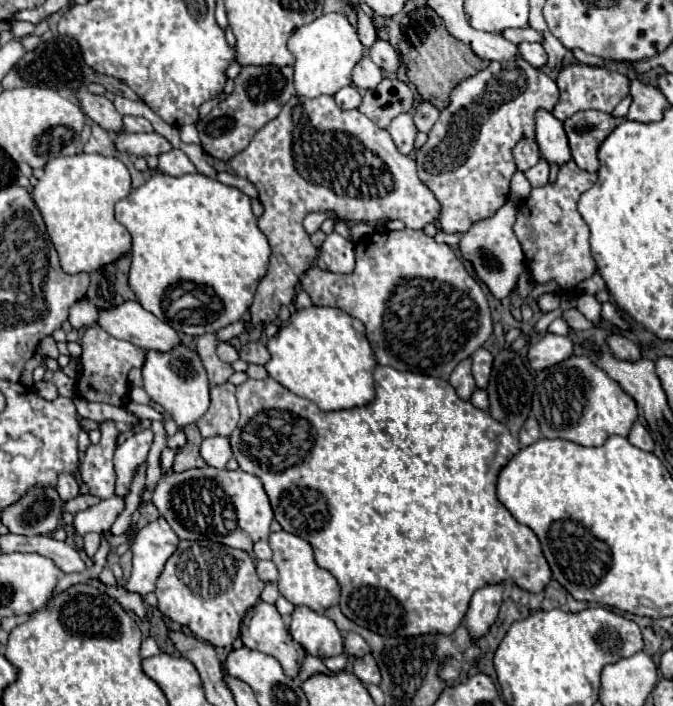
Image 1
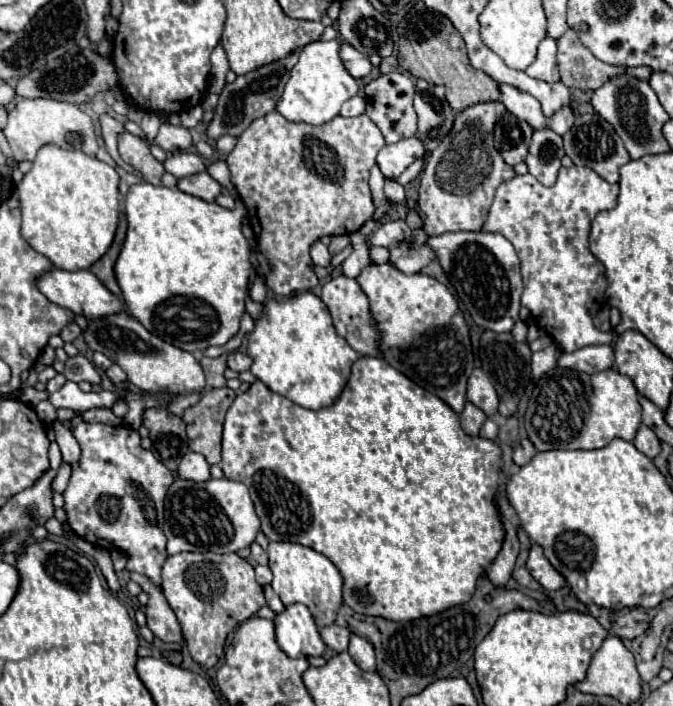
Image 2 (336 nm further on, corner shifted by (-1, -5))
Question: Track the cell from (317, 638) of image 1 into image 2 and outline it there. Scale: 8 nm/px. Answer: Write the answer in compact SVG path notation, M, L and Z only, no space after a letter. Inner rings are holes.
M291 604L281 614L277 614L273 622L275 622L275 638L277 638L277 644L279 644L279 648L289 658L297 658L301 652L305 656L323 656L325 642L321 640L321 636L317 632L317 626L315 626L315 620L313 620L313 616L311 616L311 612L309 612L307 606L303 606L303 604Z

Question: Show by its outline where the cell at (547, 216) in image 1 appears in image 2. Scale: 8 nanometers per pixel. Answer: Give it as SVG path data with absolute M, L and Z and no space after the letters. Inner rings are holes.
M579 166L561 168L557 182L549 188L543 186L531 174L515 176L513 180L507 180L497 188L495 202L481 228L483 232L503 234L515 246L517 256L521 260L521 276L525 286L521 304L531 310L537 324L553 338L555 344L561 346L563 352L573 352L595 344L611 344L613 340L611 332L601 332L593 326L593 316L603 304L607 276L605 276L605 266L589 250L589 230L597 212L617 206L617 188L619 184L609 184L591 168L579 168Z

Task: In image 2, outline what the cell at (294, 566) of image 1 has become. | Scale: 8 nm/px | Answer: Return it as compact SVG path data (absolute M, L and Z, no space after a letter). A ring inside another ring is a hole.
M271 542L267 548L269 554L269 568L273 572L273 590L281 598L285 606L289 604L305 604L311 614L315 616L317 626L329 626L335 622L337 606L343 604L341 600L341 586L343 578L341 572L335 568L335 564L325 558L323 554L315 552L313 548L293 544L293 542Z

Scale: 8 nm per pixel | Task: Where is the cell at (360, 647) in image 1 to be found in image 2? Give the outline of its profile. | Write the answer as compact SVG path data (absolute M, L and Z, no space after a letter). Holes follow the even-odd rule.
M331 624L331 626L325 626L325 628L319 628L319 634L323 638L323 642L333 648L335 652L343 652L347 650L347 644L349 644L349 630L347 628L341 628L337 624Z

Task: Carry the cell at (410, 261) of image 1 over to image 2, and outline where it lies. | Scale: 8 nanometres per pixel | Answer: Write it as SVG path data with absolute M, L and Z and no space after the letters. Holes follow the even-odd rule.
M369 264L355 278L369 298L371 314L383 334L383 358L415 384L439 396L457 414L465 406L465 386L473 372L469 328L451 292L431 276L403 274L391 264Z

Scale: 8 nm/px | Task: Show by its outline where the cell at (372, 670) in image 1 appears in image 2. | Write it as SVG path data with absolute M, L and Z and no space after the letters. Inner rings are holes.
M351 634L351 640L349 640L349 648L347 652L351 654L353 662L363 668L363 670L375 670L375 652L373 652L373 646L369 640L357 636L357 634Z

